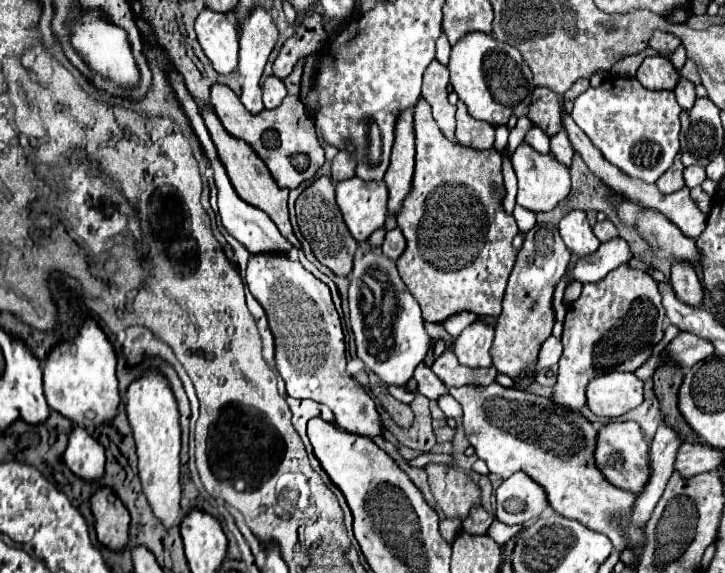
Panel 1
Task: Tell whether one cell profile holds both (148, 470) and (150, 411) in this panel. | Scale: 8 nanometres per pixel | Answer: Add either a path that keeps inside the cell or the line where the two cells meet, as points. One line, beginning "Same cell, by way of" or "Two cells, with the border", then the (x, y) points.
Same cell, by way of (156, 441)

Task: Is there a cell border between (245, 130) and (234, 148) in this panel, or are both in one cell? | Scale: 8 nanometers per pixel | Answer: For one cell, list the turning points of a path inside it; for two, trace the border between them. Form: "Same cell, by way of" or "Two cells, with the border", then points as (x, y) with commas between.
Two cells, with the border (211, 106), (214, 112), (218, 114), (225, 131), (229, 135), (248, 143), (257, 154), (257, 157), (267, 164), (267, 169), (271, 172), (276, 184)

